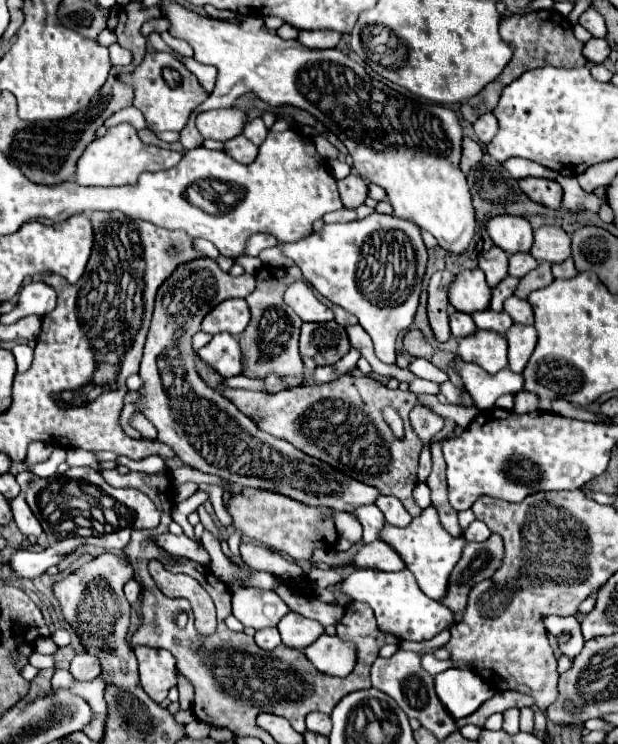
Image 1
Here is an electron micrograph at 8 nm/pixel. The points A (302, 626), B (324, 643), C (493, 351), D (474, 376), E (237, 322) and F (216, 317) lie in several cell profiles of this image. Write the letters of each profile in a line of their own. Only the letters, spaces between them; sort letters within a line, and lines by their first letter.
A
B
C
D
E F

